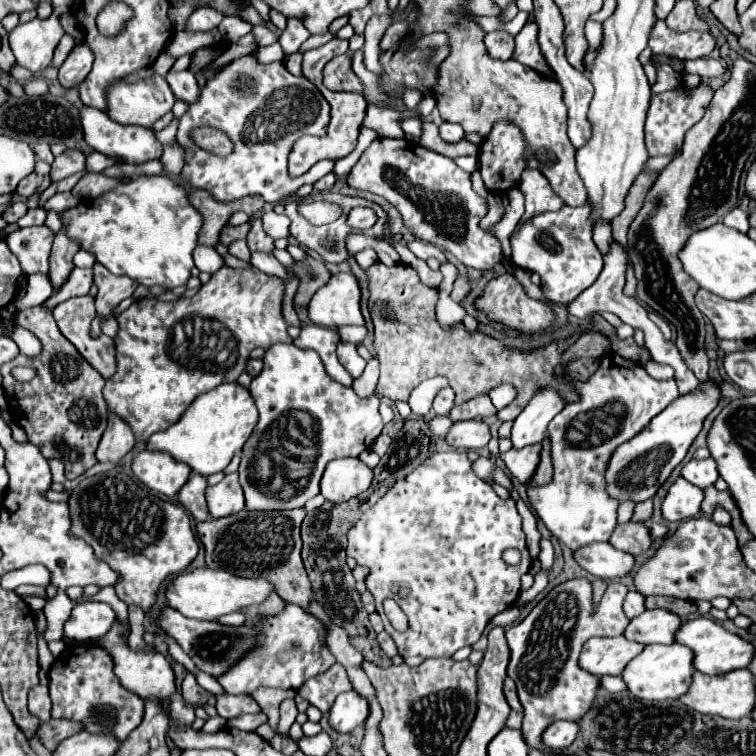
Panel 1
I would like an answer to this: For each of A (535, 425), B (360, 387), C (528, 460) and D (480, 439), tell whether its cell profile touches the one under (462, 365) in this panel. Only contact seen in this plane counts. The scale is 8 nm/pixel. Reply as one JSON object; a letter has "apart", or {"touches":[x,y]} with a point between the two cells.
{"A":{"touches":[536,393]},"B":{"touches":[379,374]},"C":"apart","D":"apart"}

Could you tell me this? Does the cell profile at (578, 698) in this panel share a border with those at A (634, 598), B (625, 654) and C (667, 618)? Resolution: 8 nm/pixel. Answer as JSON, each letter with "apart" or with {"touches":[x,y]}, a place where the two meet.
{"A":{"touches":[622,606]},"B":{"touches":[581,650]},"C":{"touches":[625,626]}}

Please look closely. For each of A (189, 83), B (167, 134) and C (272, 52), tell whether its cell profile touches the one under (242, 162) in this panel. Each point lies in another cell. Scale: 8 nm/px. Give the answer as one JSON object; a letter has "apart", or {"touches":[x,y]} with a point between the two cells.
{"A":{"touches":[198,97]},"B":{"touches":[177,128]},"C":{"touches":[265,63]}}

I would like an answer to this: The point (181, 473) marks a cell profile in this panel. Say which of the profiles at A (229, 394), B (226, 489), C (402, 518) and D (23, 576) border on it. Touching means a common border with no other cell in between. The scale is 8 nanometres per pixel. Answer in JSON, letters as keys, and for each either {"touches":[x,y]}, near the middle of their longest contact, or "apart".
{"A":{"touches":[171,457]},"B":"apart","C":"apart","D":"apart"}

